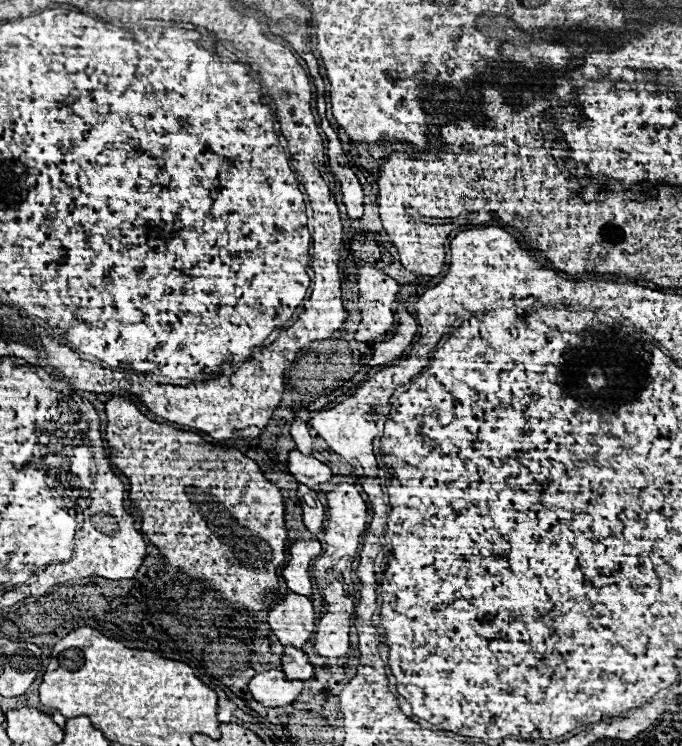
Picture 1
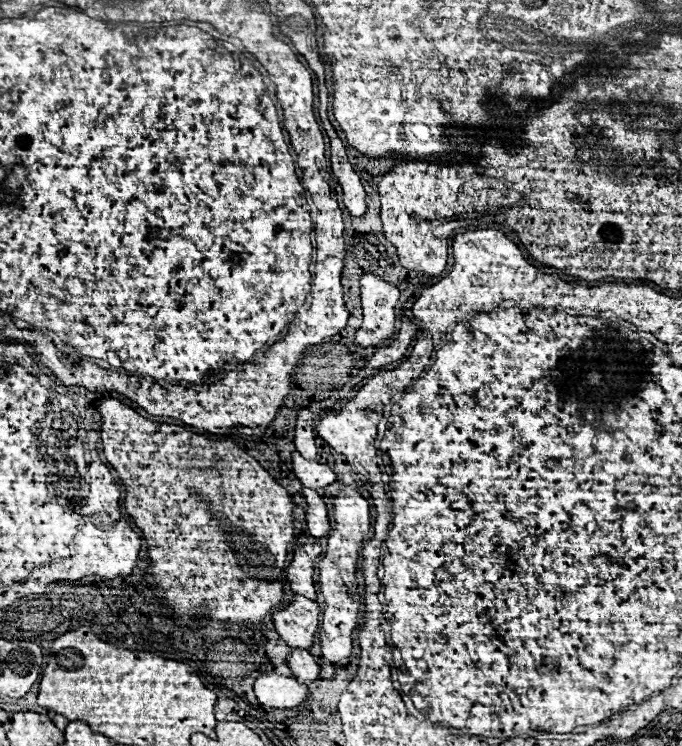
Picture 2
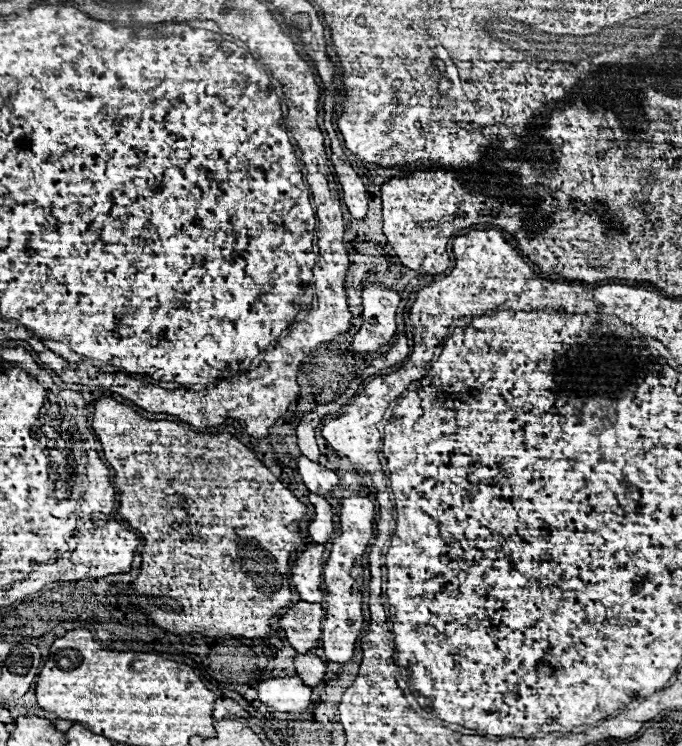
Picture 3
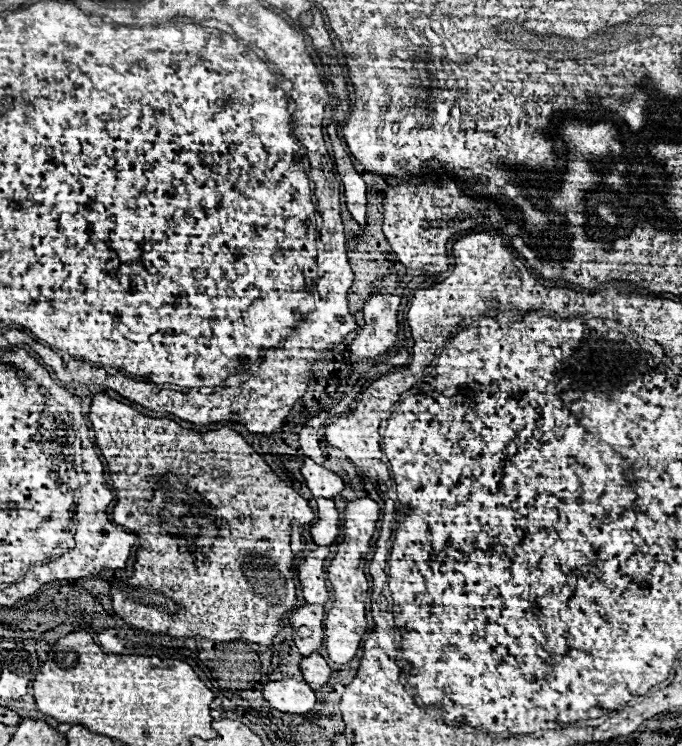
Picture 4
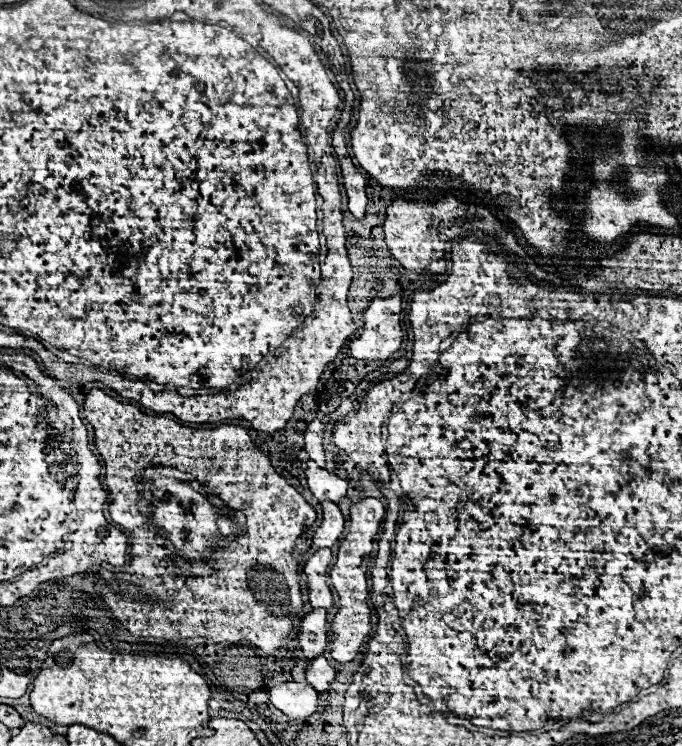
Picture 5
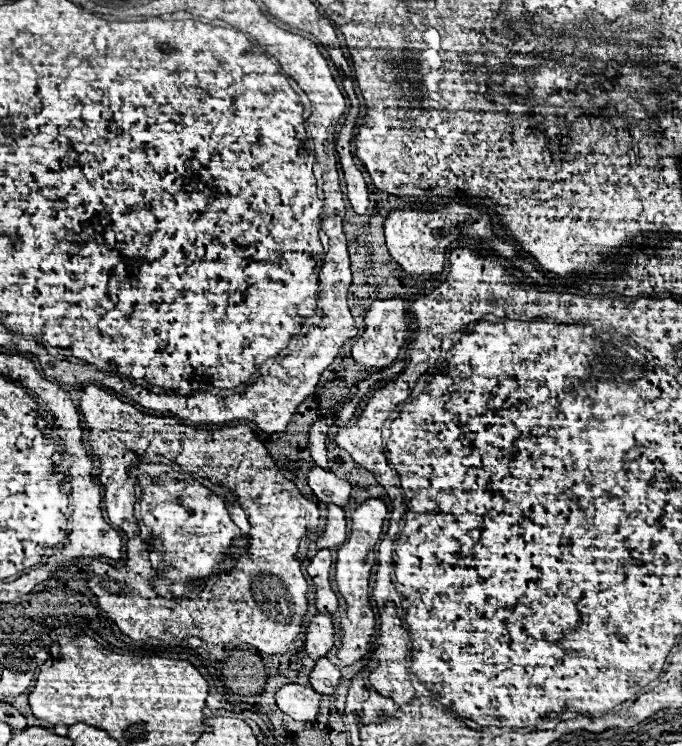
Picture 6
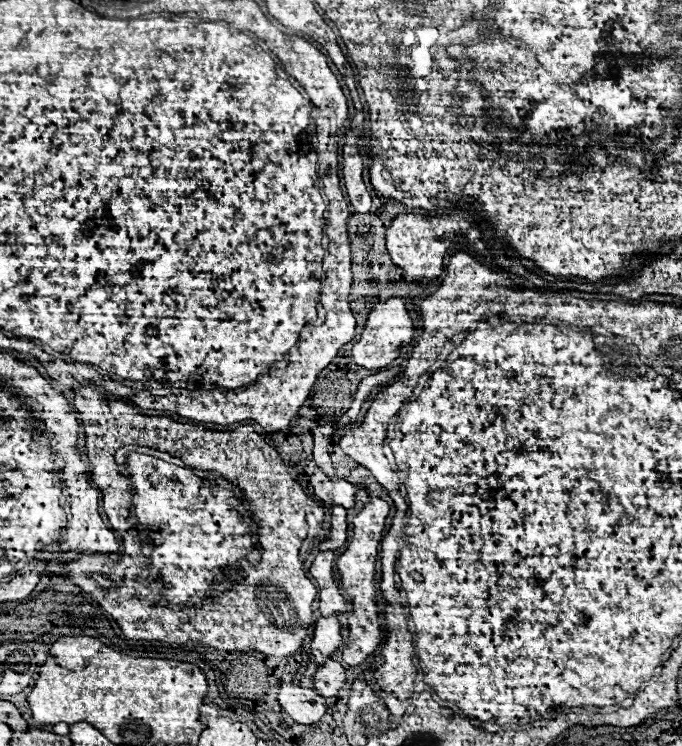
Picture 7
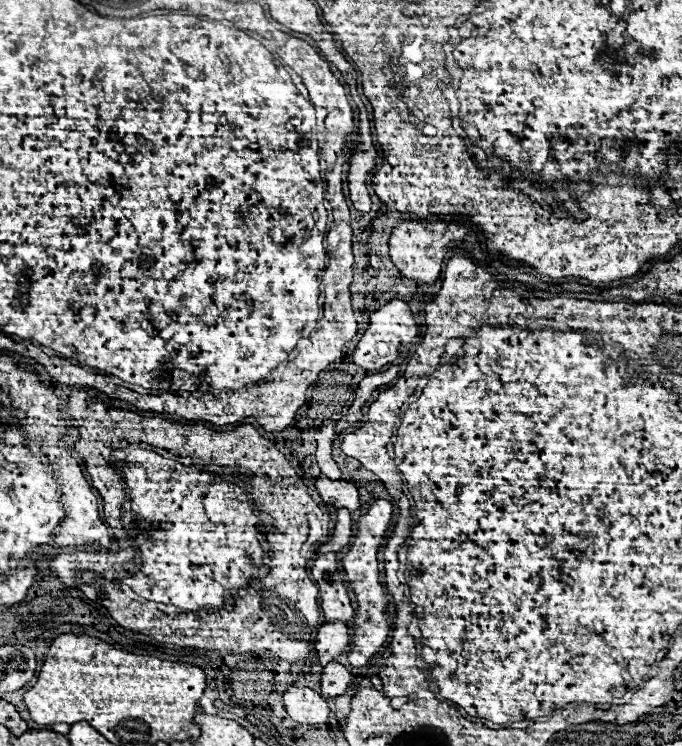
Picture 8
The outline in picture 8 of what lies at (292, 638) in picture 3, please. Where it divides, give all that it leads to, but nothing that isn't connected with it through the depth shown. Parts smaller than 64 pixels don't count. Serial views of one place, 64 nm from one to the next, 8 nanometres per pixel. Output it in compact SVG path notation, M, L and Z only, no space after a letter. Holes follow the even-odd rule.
M334 620L320 624L314 648L318 652L318 660L322 666L326 666L344 650L348 650L348 646L350 646L350 636L348 636L348 626L344 622Z

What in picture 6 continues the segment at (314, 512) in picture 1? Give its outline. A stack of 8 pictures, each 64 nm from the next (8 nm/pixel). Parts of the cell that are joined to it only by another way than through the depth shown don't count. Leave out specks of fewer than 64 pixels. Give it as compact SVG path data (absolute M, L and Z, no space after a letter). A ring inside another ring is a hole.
M328 504L328 516L326 516L326 528L316 540L318 548L334 548L346 540L346 518L344 510L336 504Z

